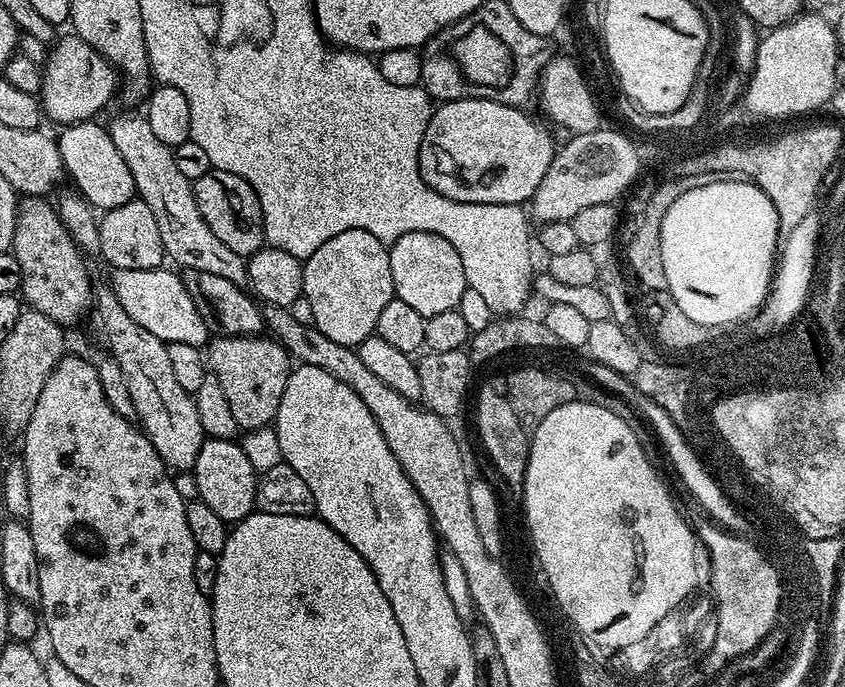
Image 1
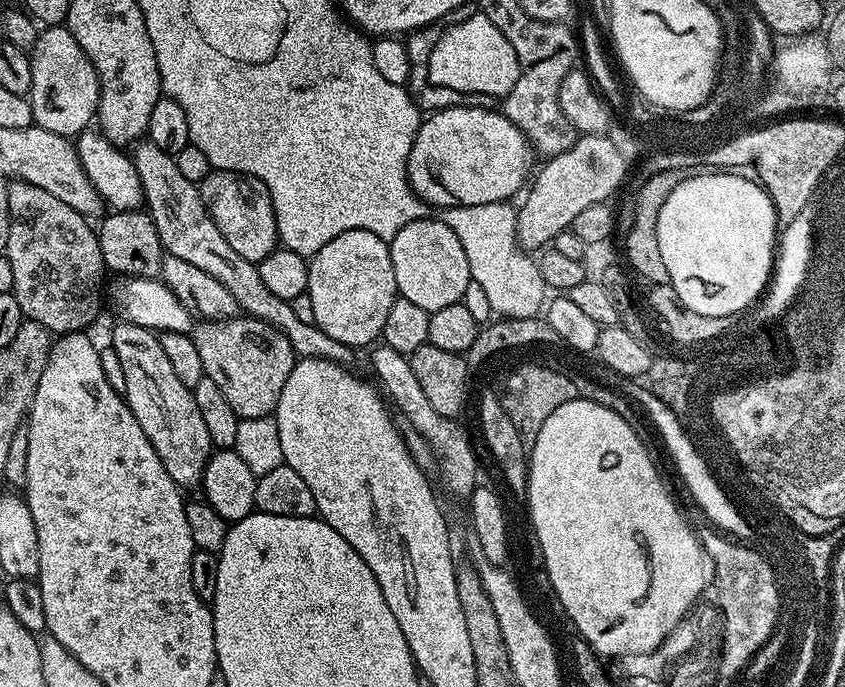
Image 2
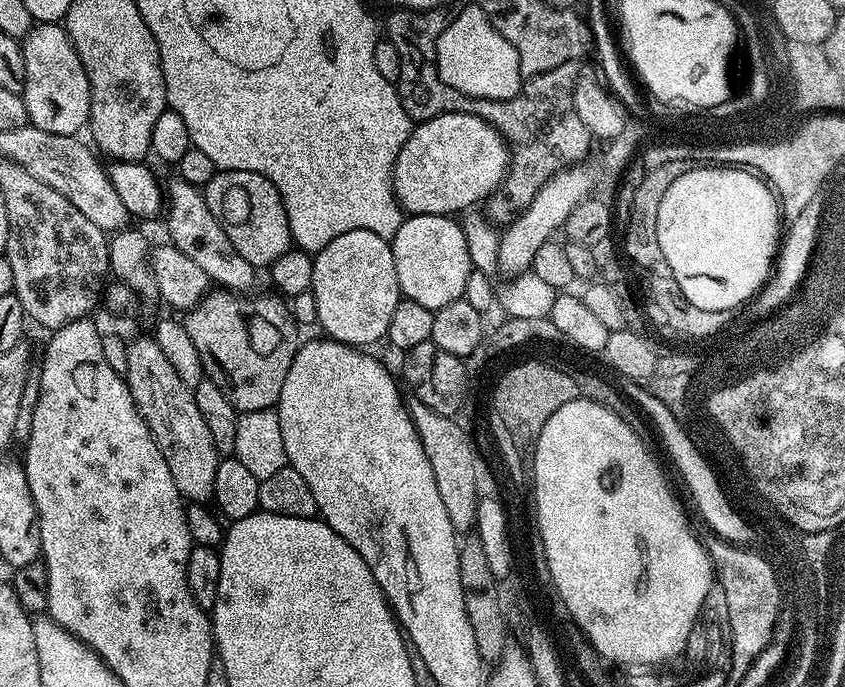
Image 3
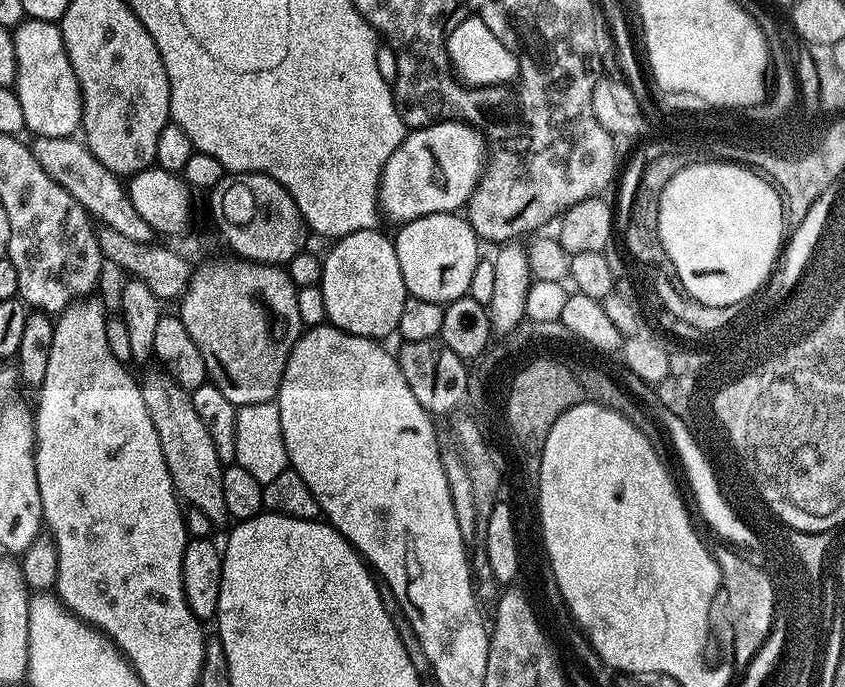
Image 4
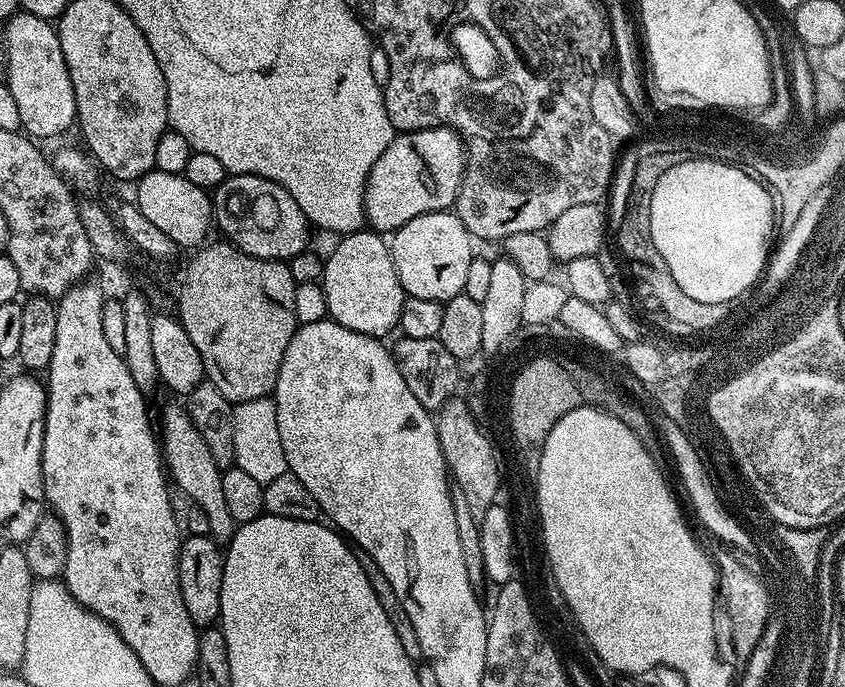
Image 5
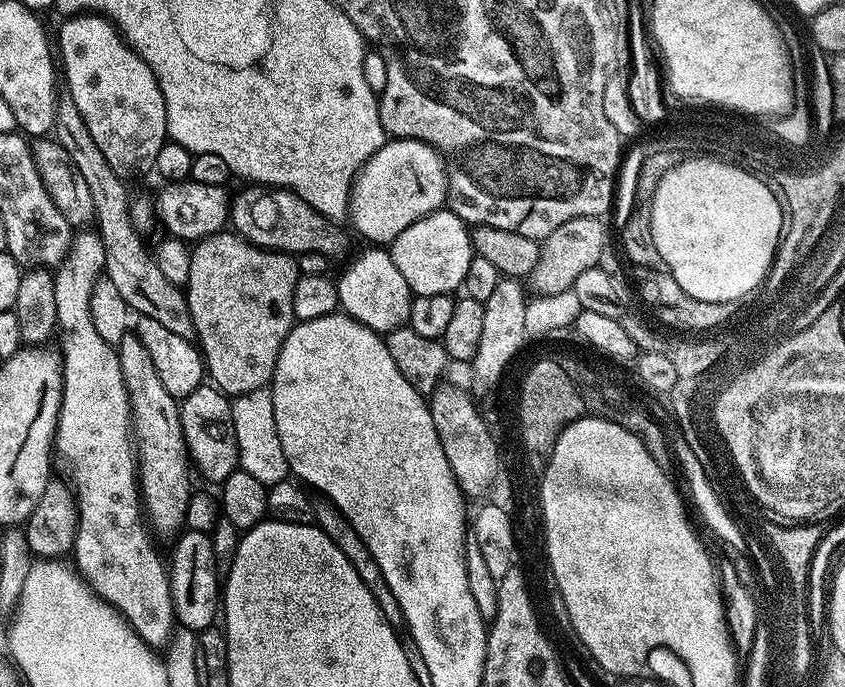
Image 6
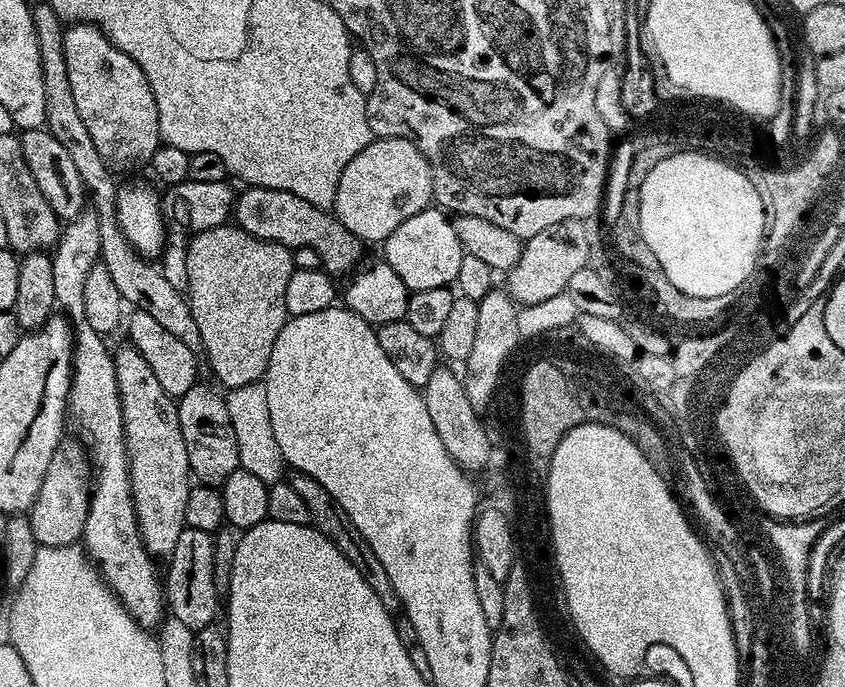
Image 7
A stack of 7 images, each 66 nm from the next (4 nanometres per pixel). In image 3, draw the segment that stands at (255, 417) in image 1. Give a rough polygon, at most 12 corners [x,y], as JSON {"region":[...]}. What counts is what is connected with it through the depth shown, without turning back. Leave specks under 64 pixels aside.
{"region":[[276,294],[208,295],[182,320],[240,414],[279,405],[302,343]]}

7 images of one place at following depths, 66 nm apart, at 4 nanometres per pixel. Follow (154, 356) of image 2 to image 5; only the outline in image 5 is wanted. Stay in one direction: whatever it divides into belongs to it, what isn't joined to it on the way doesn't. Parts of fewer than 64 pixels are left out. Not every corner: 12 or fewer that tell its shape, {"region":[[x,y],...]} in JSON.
{"region":[[183,403],[158,420],[169,477],[227,546],[238,527],[222,469]]}

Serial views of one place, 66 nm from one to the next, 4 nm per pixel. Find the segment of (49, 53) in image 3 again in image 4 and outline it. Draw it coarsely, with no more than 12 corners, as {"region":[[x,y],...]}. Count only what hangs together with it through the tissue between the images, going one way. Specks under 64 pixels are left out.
{"region":[[59,23],[14,28],[16,83],[33,137],[81,127],[80,83]]}

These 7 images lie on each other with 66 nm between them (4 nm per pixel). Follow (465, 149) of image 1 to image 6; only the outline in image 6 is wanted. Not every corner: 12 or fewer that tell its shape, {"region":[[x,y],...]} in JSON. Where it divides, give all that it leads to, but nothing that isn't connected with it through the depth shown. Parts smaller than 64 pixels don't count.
{"region":[[392,138],[356,173],[347,219],[388,246],[441,211],[448,170]]}

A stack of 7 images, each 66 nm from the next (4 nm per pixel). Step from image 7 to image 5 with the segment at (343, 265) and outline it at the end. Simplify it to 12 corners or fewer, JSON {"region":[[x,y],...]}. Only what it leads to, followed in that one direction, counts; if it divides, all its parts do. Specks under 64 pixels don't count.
{"region":[[230,174],[215,227],[254,258],[291,262],[310,225],[285,188]]}

